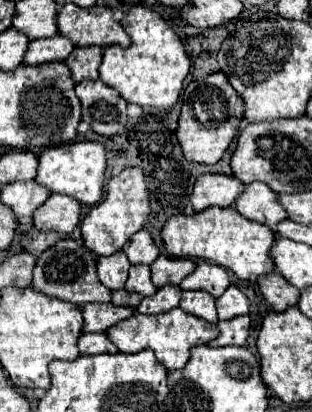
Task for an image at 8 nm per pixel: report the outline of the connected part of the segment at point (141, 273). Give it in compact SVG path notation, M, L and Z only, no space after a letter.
M132 266L130 268L130 276L126 280L126 290L132 292L140 292L144 296L152 296L156 294L156 286L150 278L150 266Z

